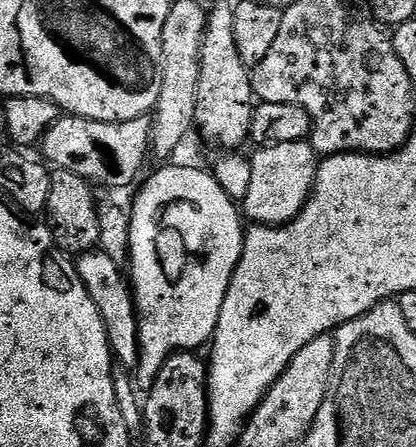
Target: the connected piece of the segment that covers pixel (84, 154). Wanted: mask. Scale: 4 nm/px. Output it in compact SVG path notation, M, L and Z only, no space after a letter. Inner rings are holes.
M66 114L47 129L40 140L40 147L43 154L54 163L55 169L74 172L95 185L126 188L138 175L143 175L146 155L149 157L152 152L151 127L151 121L145 115L113 124Z

